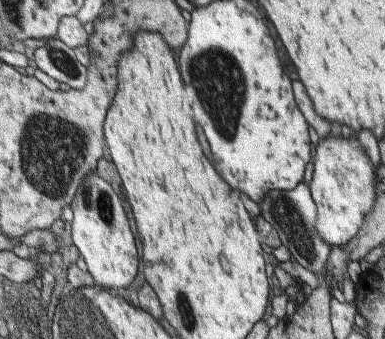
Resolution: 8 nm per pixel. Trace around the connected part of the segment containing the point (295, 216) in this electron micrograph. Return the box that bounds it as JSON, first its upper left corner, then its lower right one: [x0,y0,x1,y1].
[258,182,333,272]

